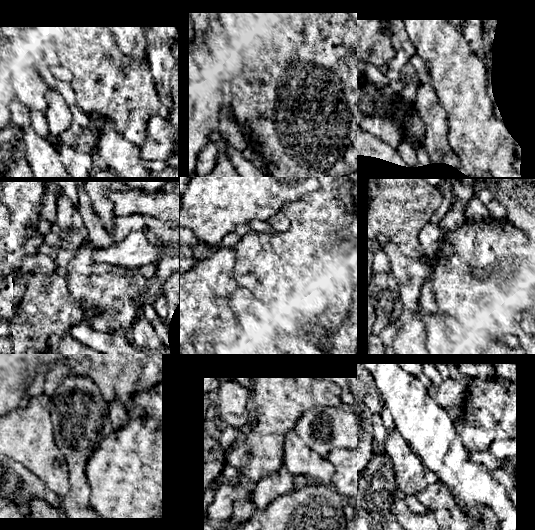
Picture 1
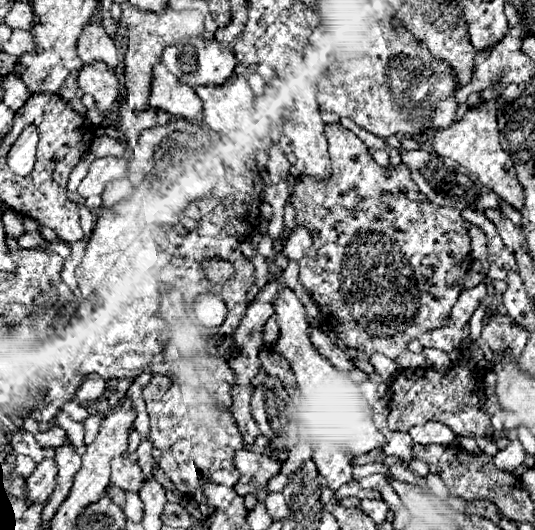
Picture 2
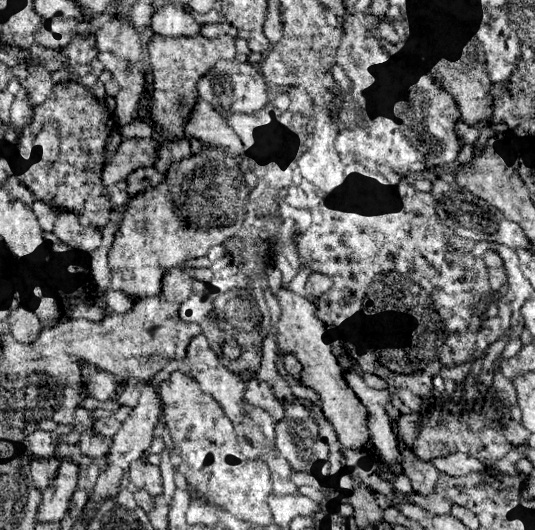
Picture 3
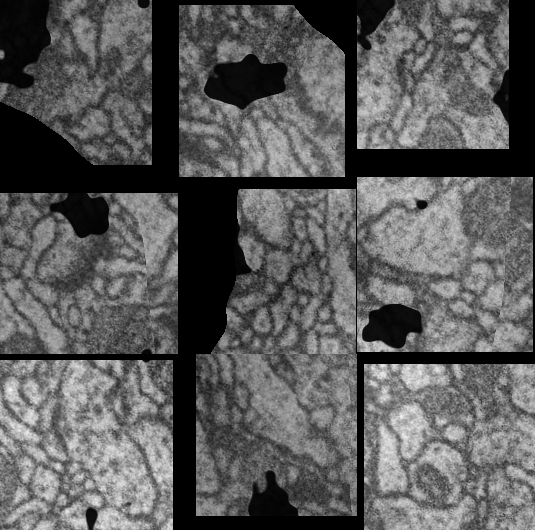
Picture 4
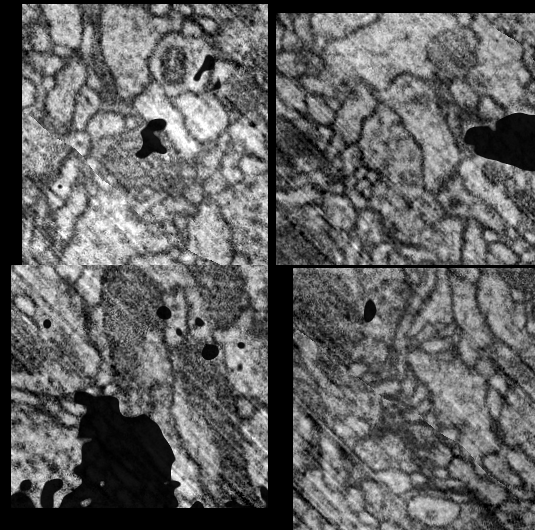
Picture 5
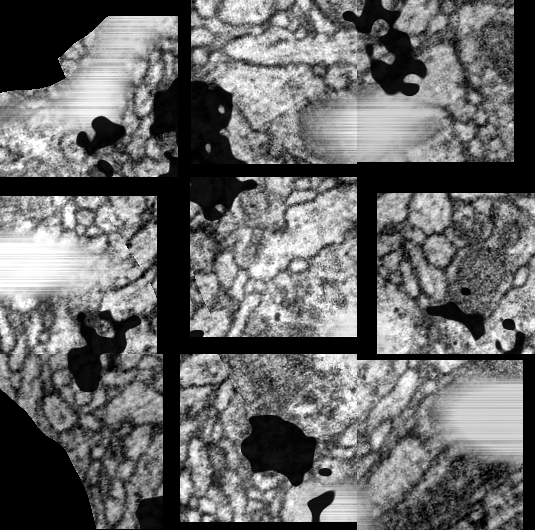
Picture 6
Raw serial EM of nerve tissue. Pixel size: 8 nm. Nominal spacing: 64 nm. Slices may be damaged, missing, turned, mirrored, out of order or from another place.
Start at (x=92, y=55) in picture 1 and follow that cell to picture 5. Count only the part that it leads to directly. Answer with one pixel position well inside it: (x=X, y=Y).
(x=411, y=216)

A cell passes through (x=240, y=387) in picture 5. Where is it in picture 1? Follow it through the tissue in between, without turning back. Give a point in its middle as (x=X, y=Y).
(x=134, y=356)

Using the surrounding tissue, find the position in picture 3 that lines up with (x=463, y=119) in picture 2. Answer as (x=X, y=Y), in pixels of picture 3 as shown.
(x=479, y=149)

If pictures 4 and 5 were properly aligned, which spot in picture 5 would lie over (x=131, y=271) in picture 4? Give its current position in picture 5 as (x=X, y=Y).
(x=383, y=363)

